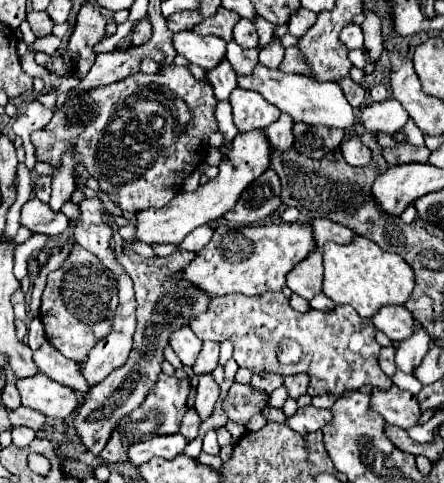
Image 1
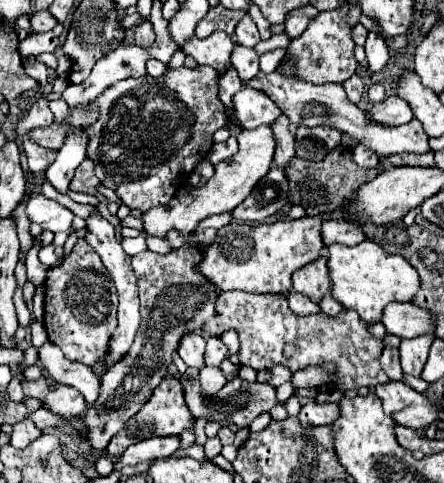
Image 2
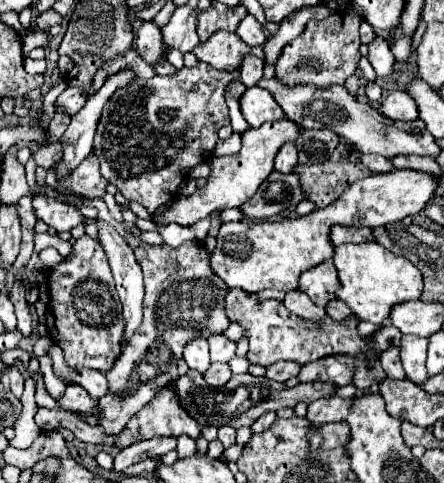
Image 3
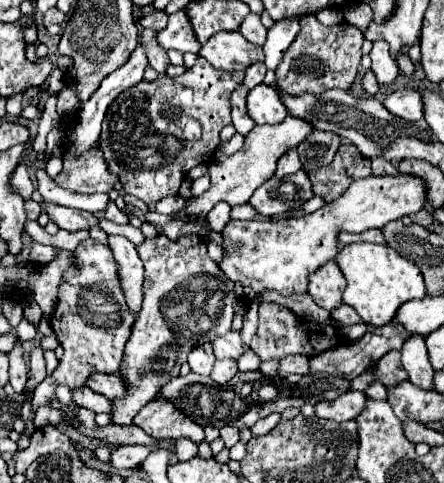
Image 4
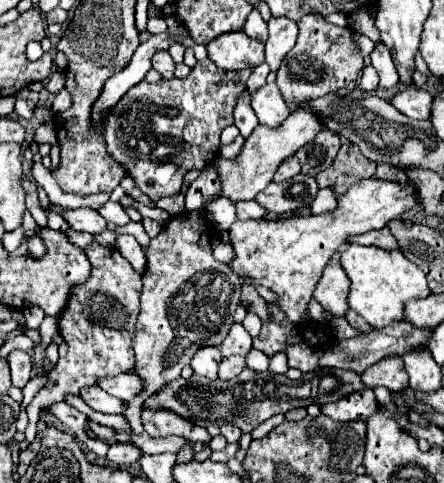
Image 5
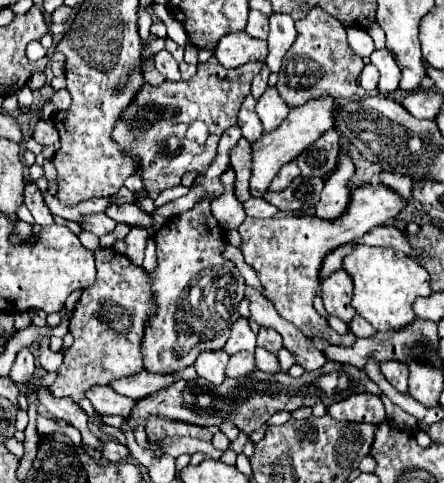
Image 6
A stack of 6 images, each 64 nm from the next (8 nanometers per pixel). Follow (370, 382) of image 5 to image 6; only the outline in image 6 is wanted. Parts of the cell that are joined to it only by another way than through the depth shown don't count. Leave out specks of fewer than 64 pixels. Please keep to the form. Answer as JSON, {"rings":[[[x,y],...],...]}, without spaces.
{"rings":[[[380,362],[380,372],[398,392],[408,392],[408,366],[404,362]]]}

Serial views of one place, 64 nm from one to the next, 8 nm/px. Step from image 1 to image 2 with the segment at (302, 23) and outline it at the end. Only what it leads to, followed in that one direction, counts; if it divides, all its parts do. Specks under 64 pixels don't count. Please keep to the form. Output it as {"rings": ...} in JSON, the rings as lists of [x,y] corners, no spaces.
{"rings":[[[304,6],[304,8],[296,8],[296,12],[290,12],[288,14],[288,20],[284,22],[286,24],[286,34],[290,38],[296,38],[300,36],[306,26],[310,24],[310,20],[314,20],[318,16],[318,10],[312,8],[312,6]]]}

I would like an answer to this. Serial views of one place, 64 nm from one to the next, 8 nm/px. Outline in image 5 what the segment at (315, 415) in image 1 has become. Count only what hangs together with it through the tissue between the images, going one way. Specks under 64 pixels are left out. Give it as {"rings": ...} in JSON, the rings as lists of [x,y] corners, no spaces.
{"rings":[[[372,390],[352,392],[336,402],[326,402],[320,406],[322,414],[336,420],[336,422],[350,422],[350,420],[366,420],[372,412],[376,412],[378,402]]]}

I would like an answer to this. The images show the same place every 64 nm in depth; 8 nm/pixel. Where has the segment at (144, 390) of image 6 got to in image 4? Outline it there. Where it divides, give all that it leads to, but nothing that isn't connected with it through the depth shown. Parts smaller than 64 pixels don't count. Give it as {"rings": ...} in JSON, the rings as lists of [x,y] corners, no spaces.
{"rings":[[[90,374],[86,380],[86,386],[110,400],[114,400],[116,396],[124,396],[124,382],[118,380],[120,376],[116,374]]]}

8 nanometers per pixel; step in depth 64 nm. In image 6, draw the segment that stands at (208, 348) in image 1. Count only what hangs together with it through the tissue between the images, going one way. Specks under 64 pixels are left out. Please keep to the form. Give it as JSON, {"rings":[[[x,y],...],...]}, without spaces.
{"rings":[[[238,318],[238,320],[232,324],[230,338],[228,338],[228,342],[224,344],[224,350],[232,356],[232,354],[242,352],[242,350],[254,352],[254,348],[256,348],[256,334],[250,330],[246,318]]]}

